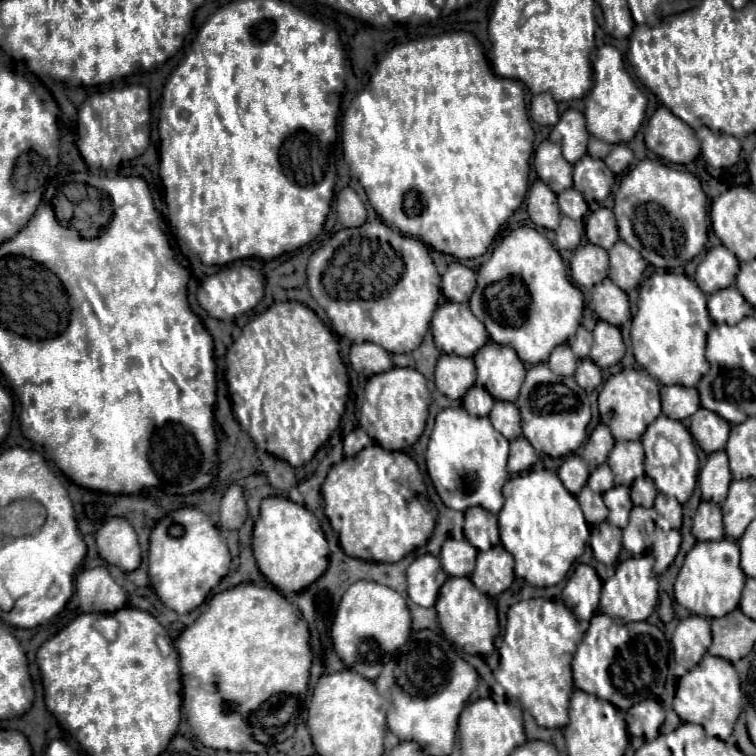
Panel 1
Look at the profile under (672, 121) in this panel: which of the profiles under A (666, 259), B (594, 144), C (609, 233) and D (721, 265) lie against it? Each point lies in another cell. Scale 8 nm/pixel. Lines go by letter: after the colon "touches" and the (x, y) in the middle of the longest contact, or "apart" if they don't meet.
A: touches (671, 164)
B: apart
C: apart
D: apart

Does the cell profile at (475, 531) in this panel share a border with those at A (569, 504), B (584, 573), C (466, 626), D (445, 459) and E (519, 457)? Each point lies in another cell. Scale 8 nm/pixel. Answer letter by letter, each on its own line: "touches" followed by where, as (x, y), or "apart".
A: touches (498, 528)
B: apart
C: apart
D: touches (483, 508)
E: apart

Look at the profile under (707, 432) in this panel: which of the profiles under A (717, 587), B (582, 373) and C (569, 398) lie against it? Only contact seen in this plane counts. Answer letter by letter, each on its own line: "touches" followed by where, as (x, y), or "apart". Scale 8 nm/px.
A: apart
B: apart
C: apart

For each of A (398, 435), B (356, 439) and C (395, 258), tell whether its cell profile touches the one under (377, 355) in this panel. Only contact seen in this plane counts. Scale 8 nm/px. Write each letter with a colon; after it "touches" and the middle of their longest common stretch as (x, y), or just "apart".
A: touches (379, 372)
B: apart
C: touches (375, 344)

